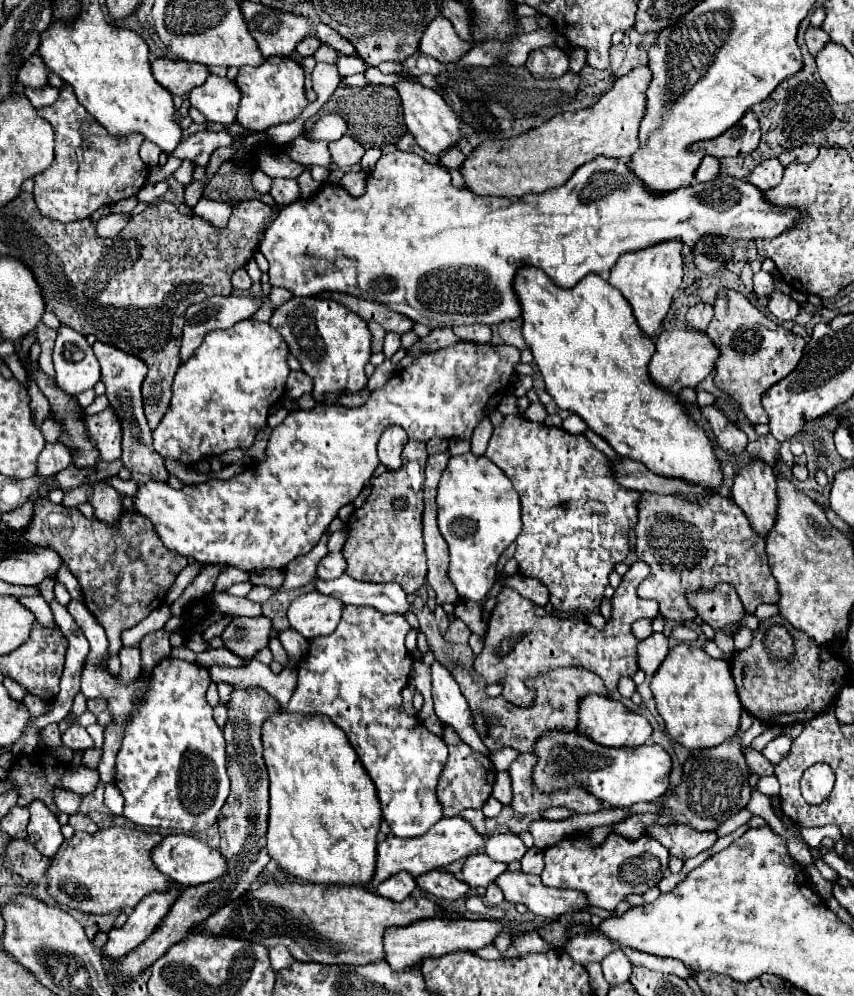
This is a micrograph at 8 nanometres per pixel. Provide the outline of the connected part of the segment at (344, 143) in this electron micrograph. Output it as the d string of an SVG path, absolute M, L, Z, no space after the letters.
M344 135L342 139L330 143L330 153L332 153L334 165L352 167L352 165L360 163L360 159L364 155L364 147L358 141L354 141L352 137Z

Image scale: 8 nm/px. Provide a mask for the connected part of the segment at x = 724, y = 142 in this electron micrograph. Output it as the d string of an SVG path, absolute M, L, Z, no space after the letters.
M748 111L726 133L710 141L700 141L694 145L694 149L706 149L708 155L724 159L724 157L738 157L738 155L752 153L758 147L758 141L760 141L758 117L752 111Z

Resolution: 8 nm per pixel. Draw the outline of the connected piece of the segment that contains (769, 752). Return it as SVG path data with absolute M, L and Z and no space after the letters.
M780 735L780 737L776 737L774 741L770 741L770 743L764 747L762 755L764 755L770 763L778 765L778 761L782 761L784 755L788 755L792 741L794 741L794 739L792 739L790 735Z

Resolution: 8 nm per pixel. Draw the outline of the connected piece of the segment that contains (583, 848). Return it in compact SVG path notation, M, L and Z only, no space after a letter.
M616 833L600 847L590 847L584 839L562 839L560 843L544 851L546 867L542 871L542 883L546 887L558 889L578 889L584 891L592 907L614 909L630 893L646 893L656 887L668 869L668 849L662 847L652 837L640 837L638 841L628 841Z

